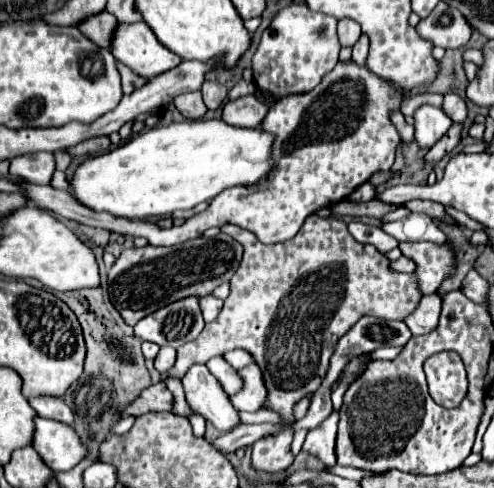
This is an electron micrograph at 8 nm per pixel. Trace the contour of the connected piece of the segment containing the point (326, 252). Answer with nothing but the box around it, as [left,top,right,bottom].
[161,215,423,423]

